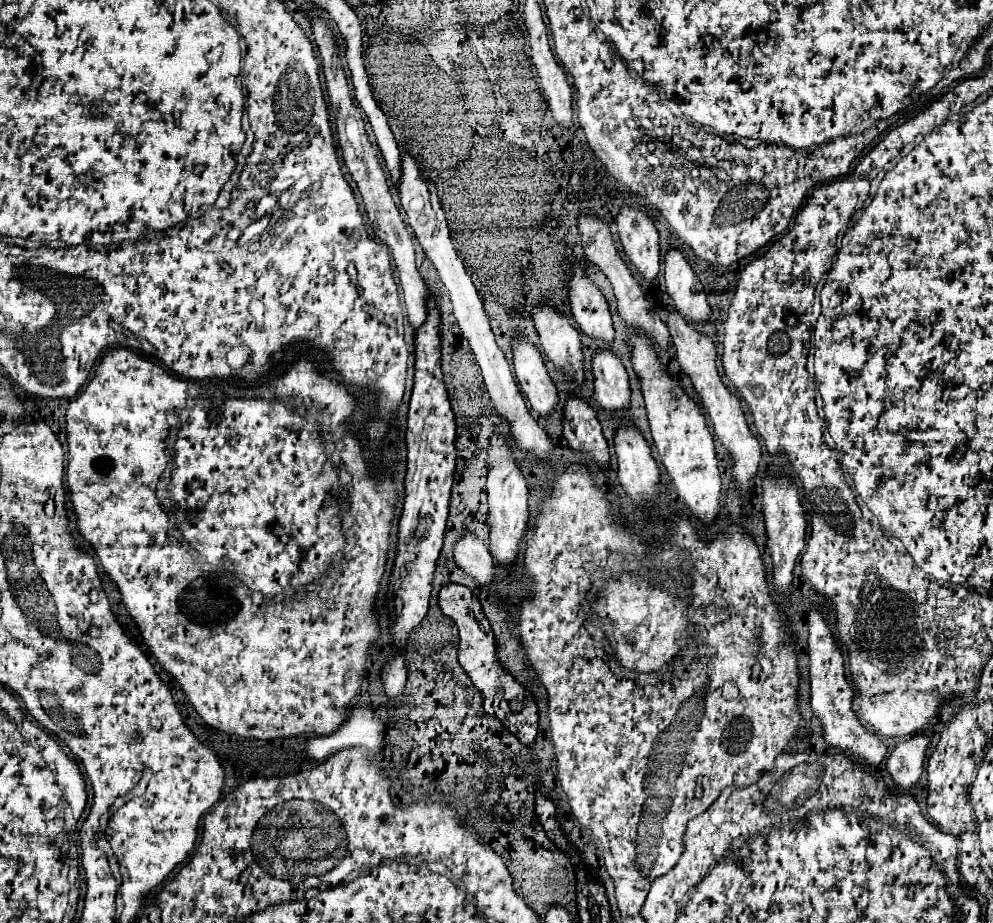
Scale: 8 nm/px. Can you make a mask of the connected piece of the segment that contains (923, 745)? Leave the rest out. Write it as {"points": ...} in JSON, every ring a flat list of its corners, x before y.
{"points":[[916,735,916,737,910,737,910,739,898,743,892,749,892,753,888,755,886,773,896,783,898,789,910,791,910,787,916,785,916,781,920,779,928,743,930,743,928,737]]}

